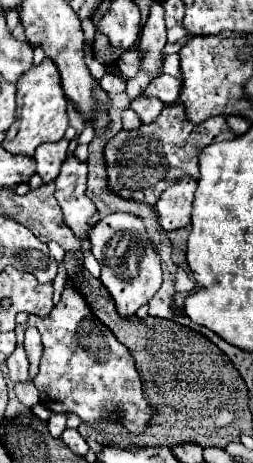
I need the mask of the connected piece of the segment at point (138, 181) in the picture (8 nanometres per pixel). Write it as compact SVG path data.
M182 102L168 104L154 122L140 124L138 132L120 130L104 144L102 152L108 190L124 200L156 204L160 194L168 186L172 186L178 178L182 178L182 174L198 178L198 170L192 164L192 150L202 150L212 142L232 138L236 138L236 134L228 128L224 116L214 116L202 124L192 124L186 116L186 108Z

